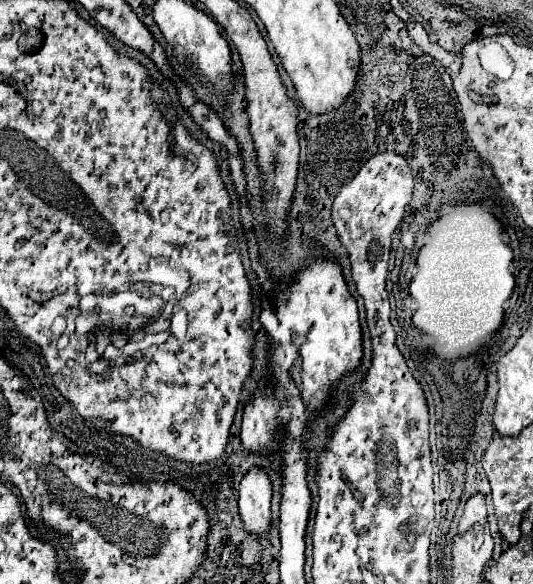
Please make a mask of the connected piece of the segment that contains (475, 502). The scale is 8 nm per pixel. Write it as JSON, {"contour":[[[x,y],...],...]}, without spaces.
{"contour":[[[473,494],[467,500],[463,518],[459,522],[459,534],[465,534],[465,530],[469,530],[477,522],[487,522],[487,510],[485,510],[485,496],[483,494]]]}

